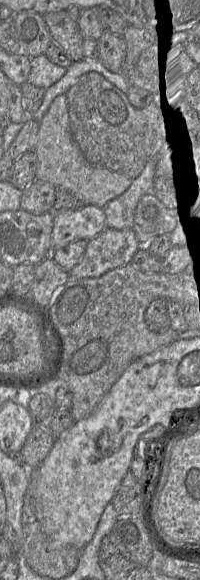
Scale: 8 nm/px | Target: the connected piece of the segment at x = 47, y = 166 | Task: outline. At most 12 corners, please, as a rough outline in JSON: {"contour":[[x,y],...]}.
{"contour":[[65,94],[43,116],[36,179],[104,208],[132,182],[85,158]]}

